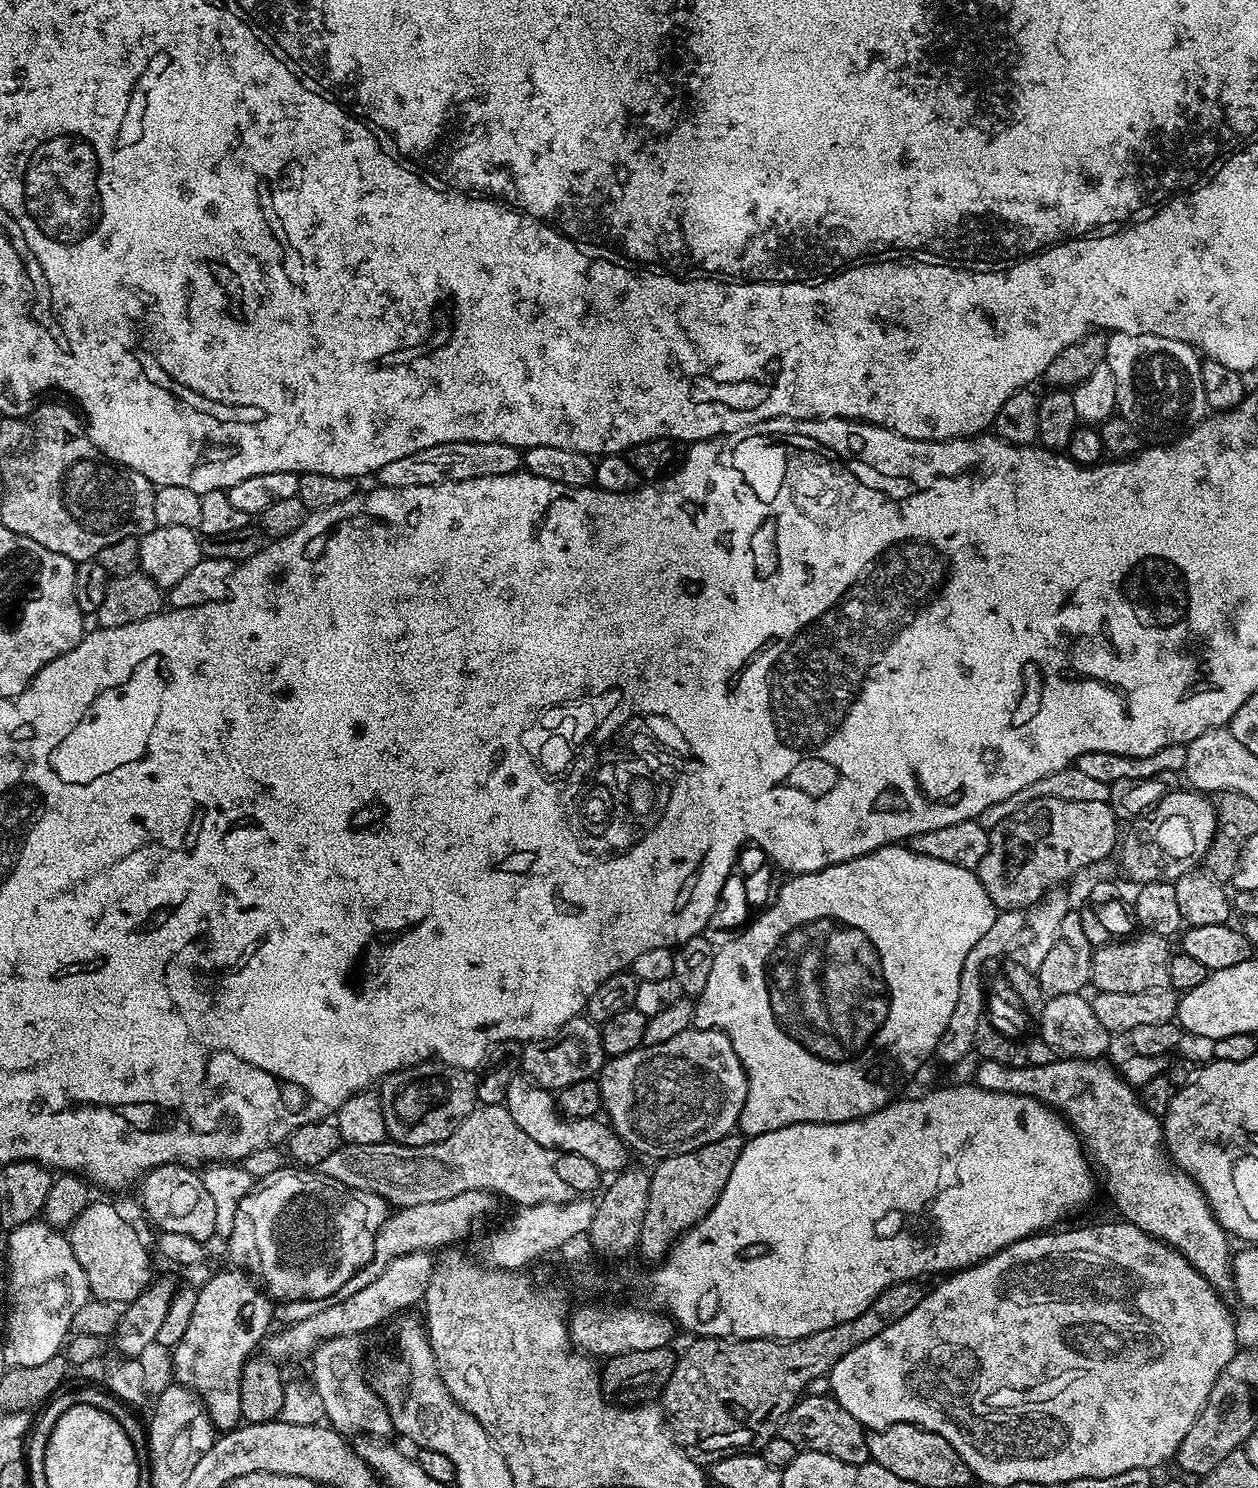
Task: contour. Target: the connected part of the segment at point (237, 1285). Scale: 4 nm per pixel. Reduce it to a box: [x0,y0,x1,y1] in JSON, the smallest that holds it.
[171,1270,274,1432]

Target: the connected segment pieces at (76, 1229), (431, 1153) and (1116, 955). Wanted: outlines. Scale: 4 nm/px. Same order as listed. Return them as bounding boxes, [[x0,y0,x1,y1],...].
[[66,1202,154,1306],[319,1104,574,1208],[1091,931,1174,994]]

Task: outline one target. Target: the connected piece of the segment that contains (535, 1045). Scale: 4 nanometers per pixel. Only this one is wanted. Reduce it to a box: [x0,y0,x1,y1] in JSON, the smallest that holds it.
[520,1014,605,1094]

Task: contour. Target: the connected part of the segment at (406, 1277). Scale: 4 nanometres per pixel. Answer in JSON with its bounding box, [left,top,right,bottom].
[266,1252,434,1362]

